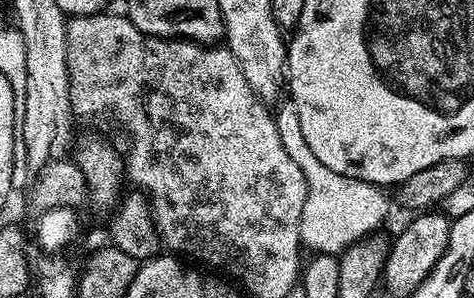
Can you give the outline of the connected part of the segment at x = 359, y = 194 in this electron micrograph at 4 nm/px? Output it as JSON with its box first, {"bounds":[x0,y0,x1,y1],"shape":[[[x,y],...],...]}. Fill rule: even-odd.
{"bounds":[275,100,387,255],"shape":[[[285,100],[278,105],[275,114],[276,128],[279,130],[283,148],[292,162],[298,165],[307,181],[307,201],[300,215],[300,238],[313,252],[322,255],[338,255],[359,239],[374,233],[387,212],[387,200],[378,185],[363,182],[361,179],[347,178],[329,166],[324,166],[312,153],[299,123],[298,107],[293,101]]]}

